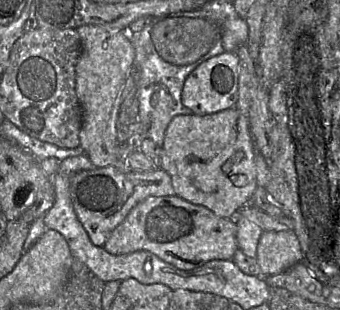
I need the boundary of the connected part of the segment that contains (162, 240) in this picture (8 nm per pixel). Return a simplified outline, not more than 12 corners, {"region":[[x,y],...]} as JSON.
{"region":[[179,196],[139,202],[103,248],[180,270],[231,260],[234,218]]}

